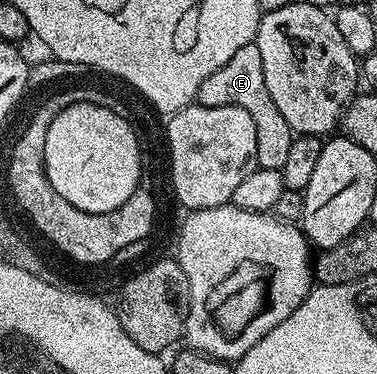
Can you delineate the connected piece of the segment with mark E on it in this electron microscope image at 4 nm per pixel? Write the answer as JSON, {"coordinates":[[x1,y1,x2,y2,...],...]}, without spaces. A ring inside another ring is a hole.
{"coordinates":[[257,43,236,50,236,54,220,66,220,70,208,74,200,85,196,100,204,106,240,106,248,110,248,114,252,114,252,122,256,122,258,167,282,171,296,133,290,129,288,122,284,122,284,114,280,114,276,102,272,102,272,94,268,94,268,85,264,82,264,62,260,59]]}

